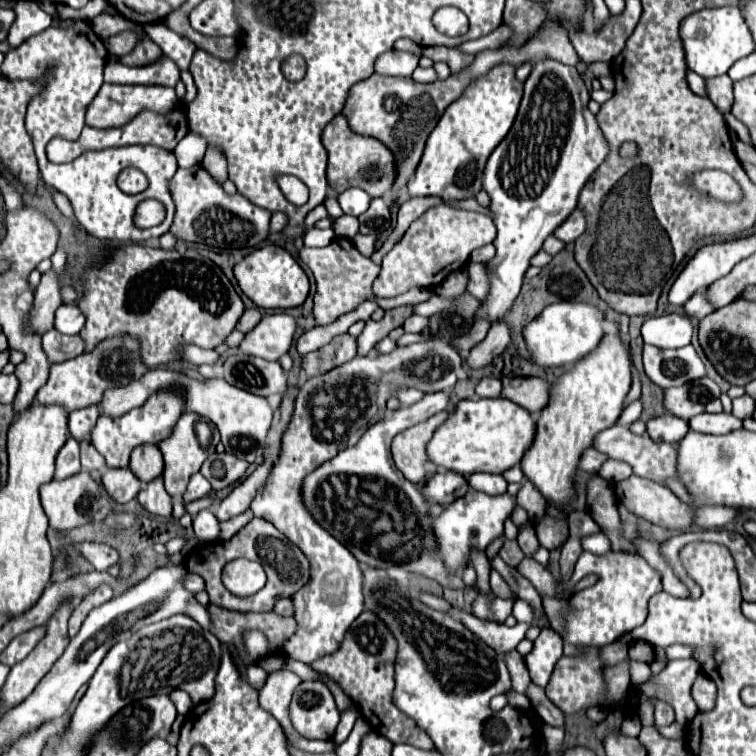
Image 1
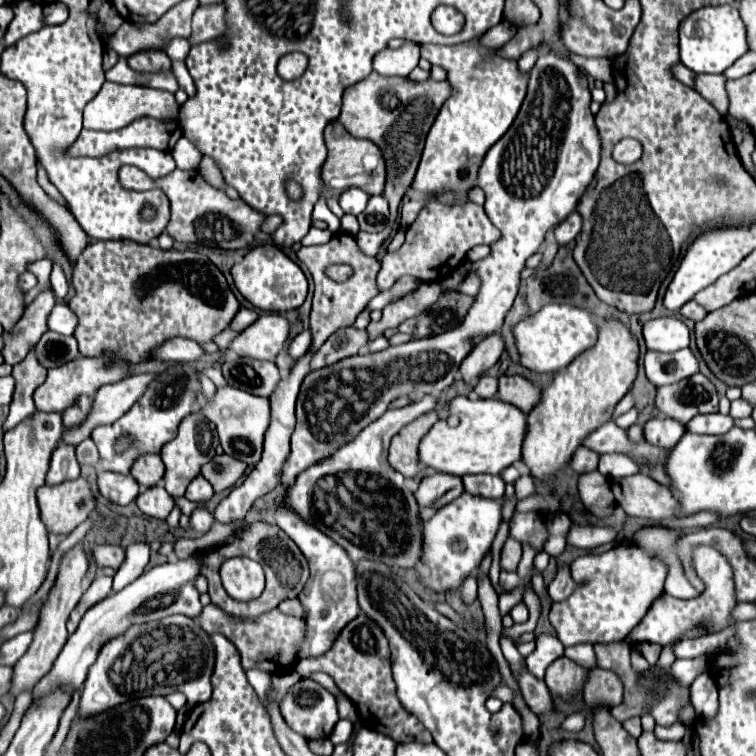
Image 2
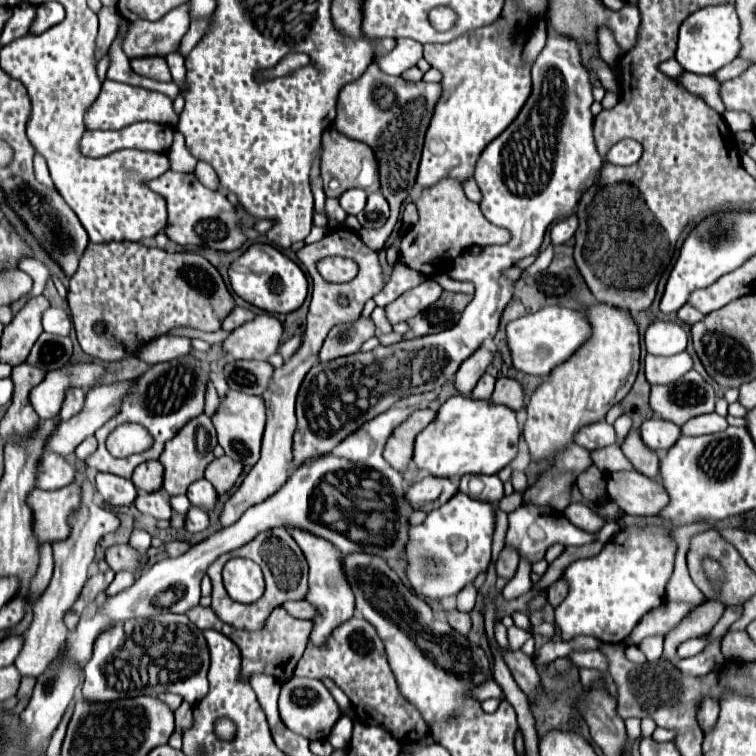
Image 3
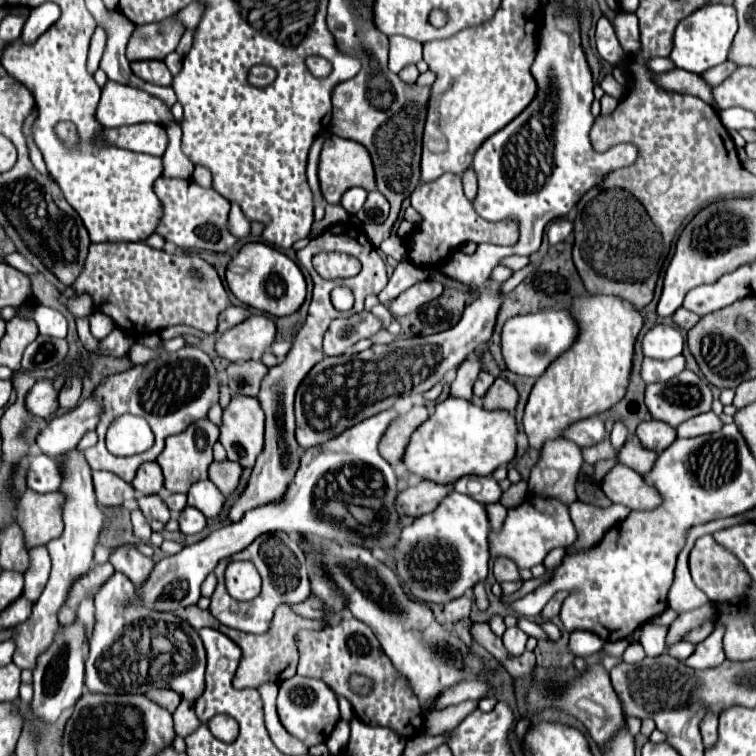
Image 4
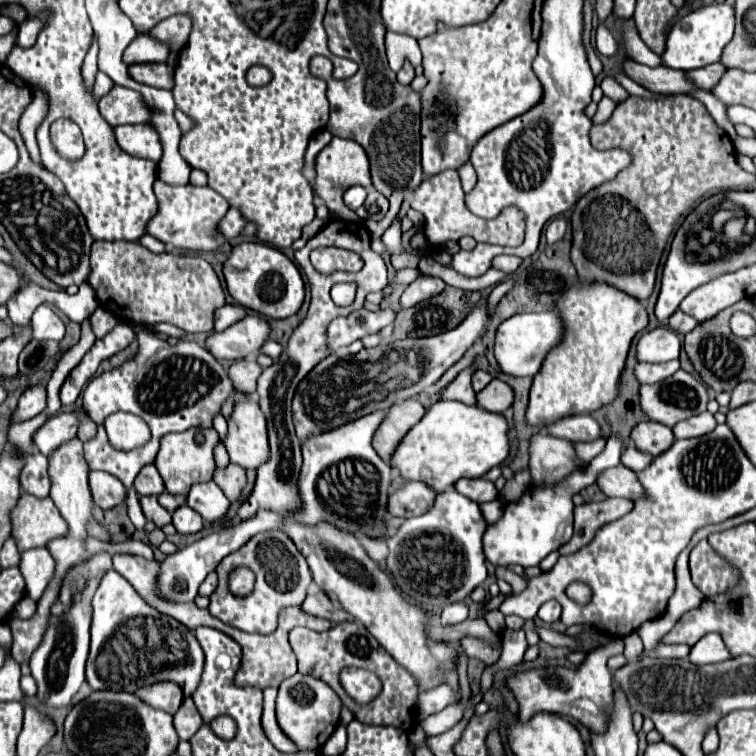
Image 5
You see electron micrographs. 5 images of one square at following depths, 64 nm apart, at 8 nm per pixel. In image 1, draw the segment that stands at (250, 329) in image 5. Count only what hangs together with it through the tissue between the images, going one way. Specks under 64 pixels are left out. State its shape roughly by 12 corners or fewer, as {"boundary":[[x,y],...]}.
{"boundary":[[268,314],[240,352],[280,360],[290,352],[296,320]]}

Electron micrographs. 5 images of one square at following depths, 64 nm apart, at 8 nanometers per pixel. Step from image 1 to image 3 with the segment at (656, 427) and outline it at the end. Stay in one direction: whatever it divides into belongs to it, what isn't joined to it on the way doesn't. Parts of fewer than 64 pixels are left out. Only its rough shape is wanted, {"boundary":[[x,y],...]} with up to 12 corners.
{"boundary":[[650,418],[640,434],[648,448],[666,452],[682,432],[668,420]]}

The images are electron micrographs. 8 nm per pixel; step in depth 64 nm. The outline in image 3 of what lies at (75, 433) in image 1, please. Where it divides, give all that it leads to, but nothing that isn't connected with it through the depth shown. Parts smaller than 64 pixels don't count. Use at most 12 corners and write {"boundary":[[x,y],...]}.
{"boundary":[[68,392],[60,418],[70,420],[84,406],[86,392]]}

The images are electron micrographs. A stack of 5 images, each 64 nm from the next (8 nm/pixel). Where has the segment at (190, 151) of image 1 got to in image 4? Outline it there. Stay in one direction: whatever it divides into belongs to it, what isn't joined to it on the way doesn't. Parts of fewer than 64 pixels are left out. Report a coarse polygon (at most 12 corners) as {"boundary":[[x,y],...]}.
{"boundary":[[178,122],[164,126],[168,148],[162,156],[164,176],[190,178],[192,160],[182,152]]}

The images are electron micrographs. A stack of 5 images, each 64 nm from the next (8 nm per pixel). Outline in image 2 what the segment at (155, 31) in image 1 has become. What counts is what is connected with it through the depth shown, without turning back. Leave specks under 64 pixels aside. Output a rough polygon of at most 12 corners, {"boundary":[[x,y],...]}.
{"boundary":[[172,38],[164,46],[172,62],[188,58],[190,44],[186,38]]}

